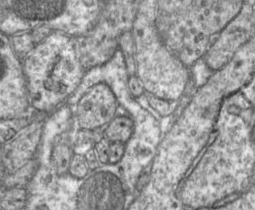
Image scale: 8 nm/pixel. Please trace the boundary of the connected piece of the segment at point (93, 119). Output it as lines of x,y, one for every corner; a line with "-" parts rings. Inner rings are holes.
104,82
92,86
74,107
74,120
80,129
105,127
116,116
117,99

